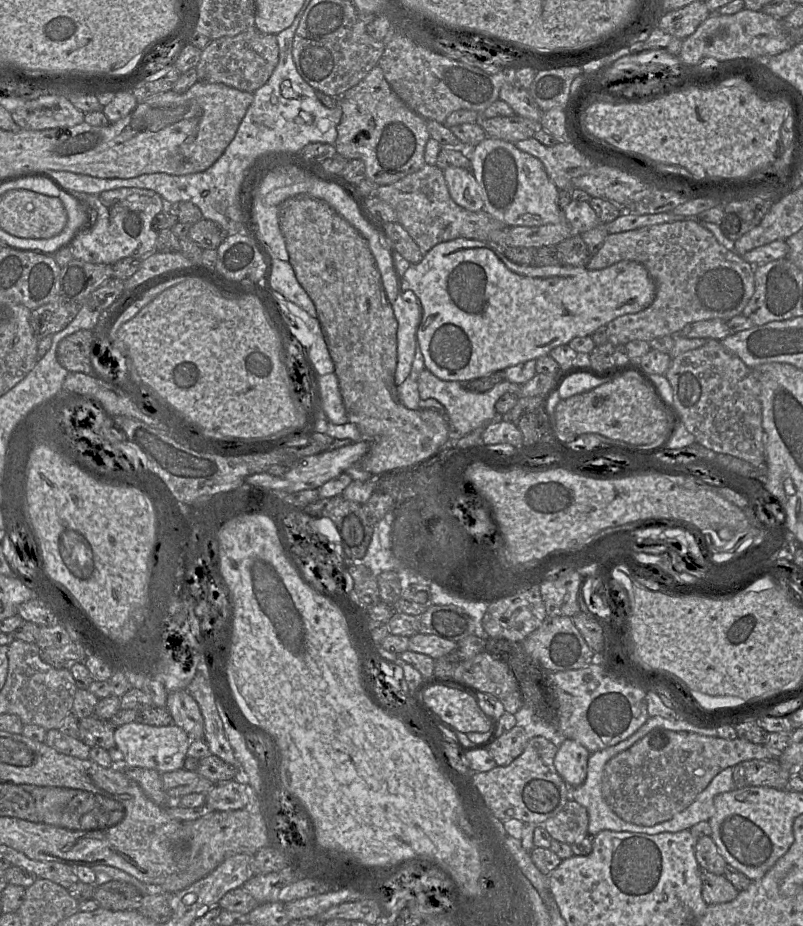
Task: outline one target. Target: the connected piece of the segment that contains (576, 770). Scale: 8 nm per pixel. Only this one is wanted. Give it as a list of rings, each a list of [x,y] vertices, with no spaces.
[[[565,739],[558,747],[554,766],[561,778],[570,786],[579,786],[587,776],[590,752],[573,739]]]

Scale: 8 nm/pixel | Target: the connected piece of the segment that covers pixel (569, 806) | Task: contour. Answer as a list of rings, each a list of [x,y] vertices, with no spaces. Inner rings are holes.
[[[569,800],[561,811],[545,821],[545,829],[552,839],[572,844],[588,833],[587,810],[574,800]]]

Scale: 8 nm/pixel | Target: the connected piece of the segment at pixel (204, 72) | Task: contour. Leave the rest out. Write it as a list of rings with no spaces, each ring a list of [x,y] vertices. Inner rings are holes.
[[[253,27],[236,36],[211,40],[202,50],[196,71],[199,82],[222,83],[241,91],[254,93],[268,81],[278,61],[279,48],[276,35],[263,33]]]

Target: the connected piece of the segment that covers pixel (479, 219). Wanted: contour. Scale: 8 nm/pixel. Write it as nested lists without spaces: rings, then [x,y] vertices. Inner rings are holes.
[[[425,164],[420,170],[391,185],[379,186],[376,197],[394,209],[397,222],[403,226],[424,254],[435,245],[456,238],[490,243],[491,231],[514,227],[506,226],[484,210],[472,212],[457,205],[449,194],[443,170],[436,165]]]

